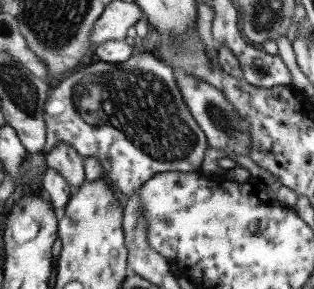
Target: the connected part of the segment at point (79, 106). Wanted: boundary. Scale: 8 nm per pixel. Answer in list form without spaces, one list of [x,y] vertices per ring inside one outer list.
[[[144,50],[135,52],[127,62],[99,60],[61,79],[51,89],[45,122],[45,153],[67,142],[83,158],[97,158],[106,179],[126,196],[162,172],[200,171],[210,148],[185,102],[173,67]]]

